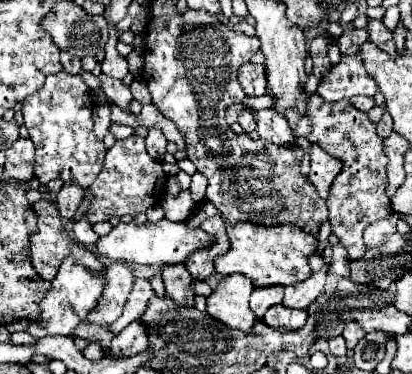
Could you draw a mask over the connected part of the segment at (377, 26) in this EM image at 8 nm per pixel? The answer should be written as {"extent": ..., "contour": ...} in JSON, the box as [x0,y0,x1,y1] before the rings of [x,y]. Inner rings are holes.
{"extent":[367,21,395,53],"contour":[[[369,21],[367,31],[369,31],[371,43],[375,43],[379,49],[383,49],[383,51],[387,51],[387,53],[395,53],[393,33],[383,25],[383,21]]]}

